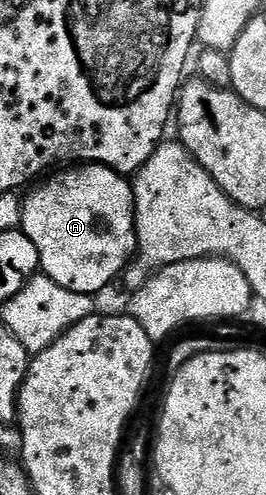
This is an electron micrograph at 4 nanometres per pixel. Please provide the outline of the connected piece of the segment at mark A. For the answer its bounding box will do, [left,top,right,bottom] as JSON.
[21,162,135,297]

